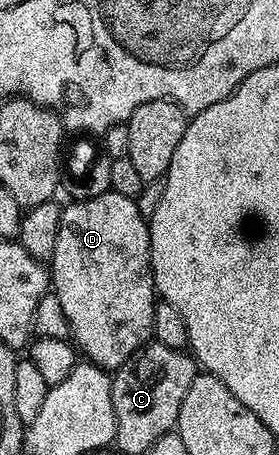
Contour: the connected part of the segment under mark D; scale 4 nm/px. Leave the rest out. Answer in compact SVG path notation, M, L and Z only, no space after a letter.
M112 191L103 195L95 195L91 199L82 201L70 200L61 211L59 219L59 239L55 239L55 251L51 258L51 292L59 299L59 304L63 307L63 315L67 315L69 324L69 337L72 344L76 346L82 354L85 353L92 364L98 365L100 369L106 371L116 371L135 351L142 349L154 340L153 320L155 319L155 307L158 303L157 290L153 287L153 268L151 267L151 243L149 242L149 223L147 218L141 214L136 200L127 195L119 195Z

